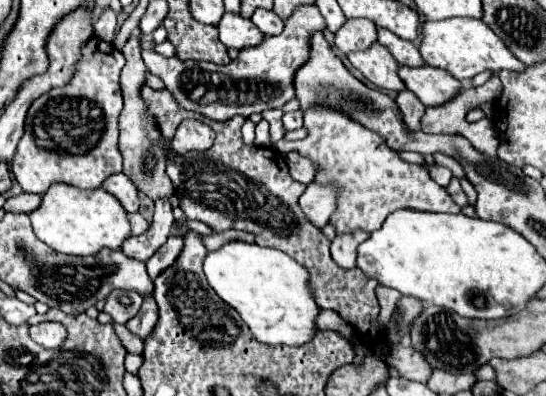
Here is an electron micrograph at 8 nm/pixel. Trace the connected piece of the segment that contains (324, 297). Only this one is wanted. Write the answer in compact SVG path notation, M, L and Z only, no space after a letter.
M242 115L222 123L206 117L200 117L200 121L210 125L216 133L214 145L202 153L168 153L166 159L166 173L172 179L184 215L210 225L214 231L230 227L250 231L256 235L258 245L288 253L294 261L308 269L308 285L314 301L322 305L322 309L332 309L342 319L350 321L358 337L370 345L382 333L382 327L378 325L378 281L366 277L358 267L342 269L332 261L330 241L320 229L306 221L298 207L298 197L306 191L306 185L290 177L284 155L270 147L246 145L240 135L240 127L246 121Z

